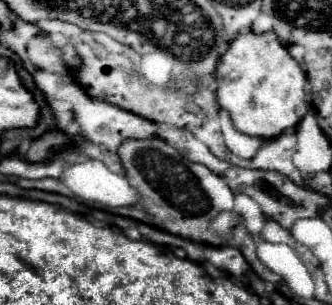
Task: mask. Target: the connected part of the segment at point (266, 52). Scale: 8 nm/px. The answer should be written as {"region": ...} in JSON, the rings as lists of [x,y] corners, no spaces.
{"region":[[[241,33],[221,57],[217,83],[219,105],[231,115],[235,129],[251,137],[275,139],[297,127],[309,111],[303,69],[289,55],[287,47],[277,41],[275,33]]]}

